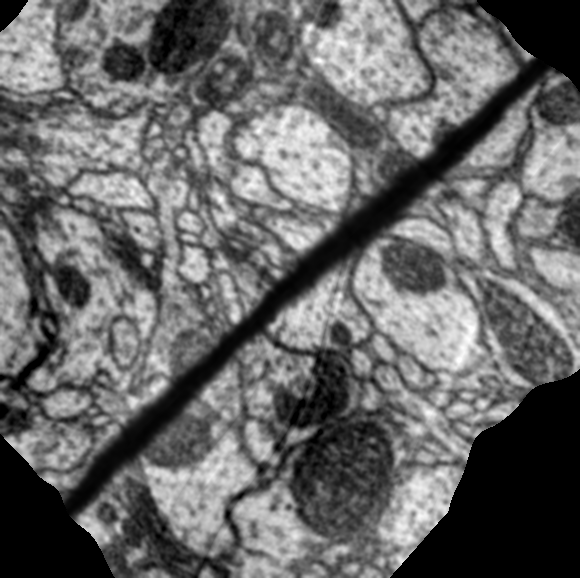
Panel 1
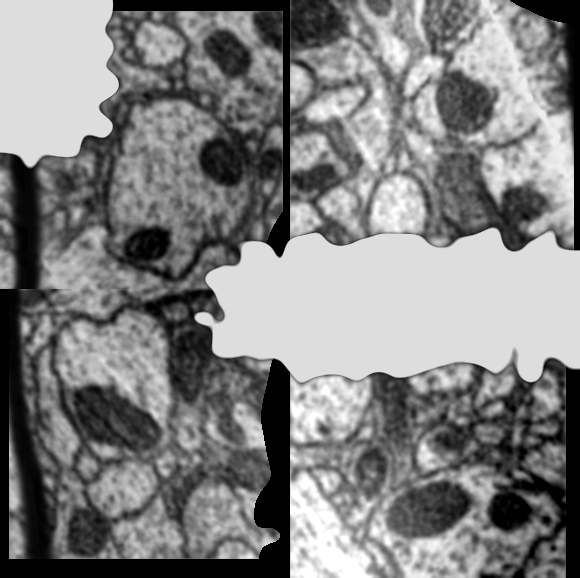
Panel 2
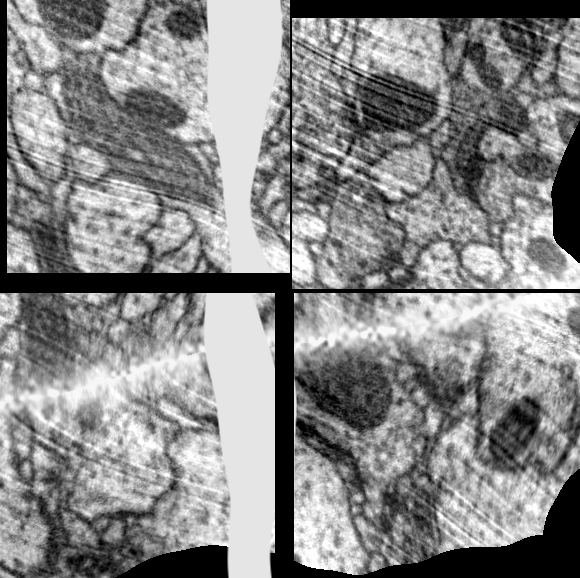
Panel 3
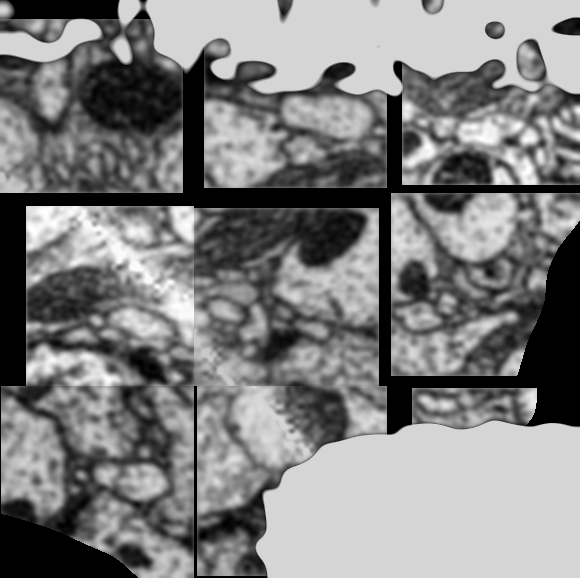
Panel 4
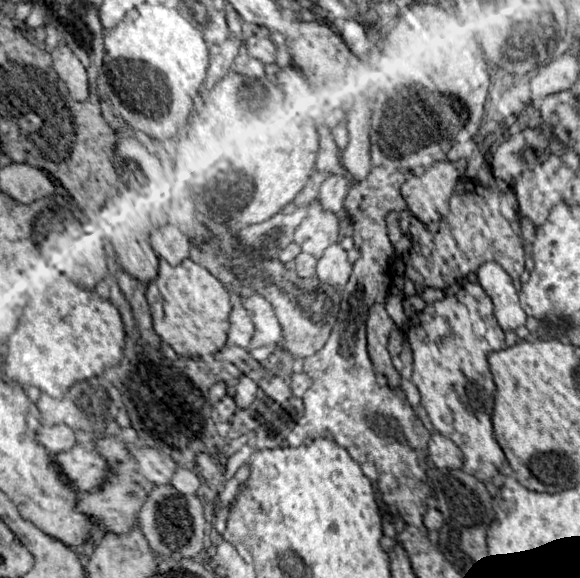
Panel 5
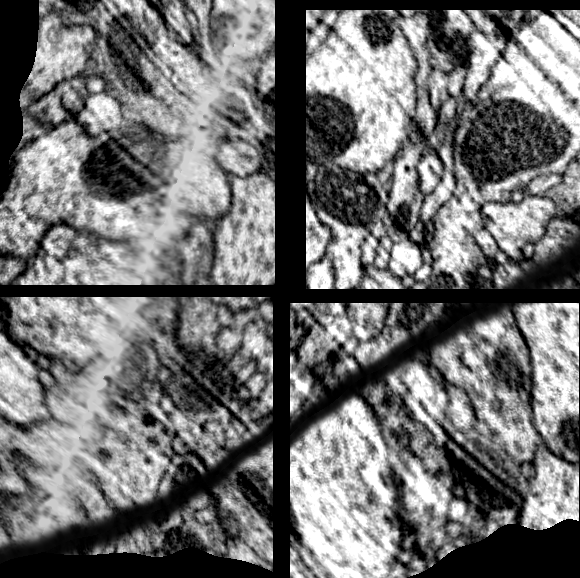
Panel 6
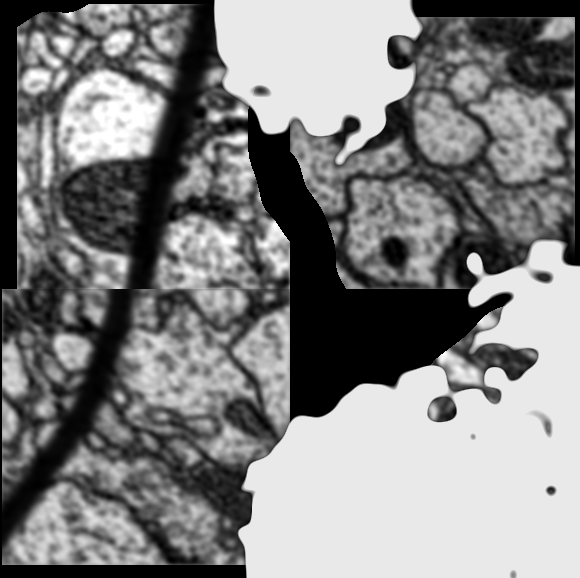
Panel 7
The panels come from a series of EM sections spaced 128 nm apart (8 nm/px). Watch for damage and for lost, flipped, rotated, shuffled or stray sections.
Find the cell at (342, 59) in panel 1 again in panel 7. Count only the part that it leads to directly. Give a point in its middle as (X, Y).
(397, 220)

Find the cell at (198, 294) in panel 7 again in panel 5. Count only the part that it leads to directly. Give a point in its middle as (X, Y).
(494, 279)

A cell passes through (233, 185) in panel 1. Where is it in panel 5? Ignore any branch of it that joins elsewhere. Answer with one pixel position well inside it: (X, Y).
(240, 334)

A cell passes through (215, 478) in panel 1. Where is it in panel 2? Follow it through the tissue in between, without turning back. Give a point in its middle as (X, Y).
(113, 371)

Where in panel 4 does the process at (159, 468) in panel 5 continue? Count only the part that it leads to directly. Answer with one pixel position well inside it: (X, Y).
(79, 55)

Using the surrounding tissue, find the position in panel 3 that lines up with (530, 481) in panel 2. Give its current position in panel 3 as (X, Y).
(168, 397)

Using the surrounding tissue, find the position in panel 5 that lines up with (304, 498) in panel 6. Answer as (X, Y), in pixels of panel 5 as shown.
(301, 527)

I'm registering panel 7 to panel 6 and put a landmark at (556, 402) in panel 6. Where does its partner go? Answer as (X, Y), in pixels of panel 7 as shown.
(283, 408)

